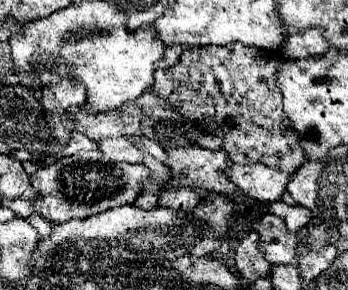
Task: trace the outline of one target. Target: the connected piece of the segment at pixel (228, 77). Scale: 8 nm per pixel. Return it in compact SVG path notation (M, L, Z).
M241 42L227 44L227 46L199 46L187 48L181 54L179 64L167 70L155 70L155 86L151 86L151 94L159 94L159 98L167 98L167 102L187 114L191 120L211 120L209 130L223 132L223 150L227 152L229 160L235 164L247 162L263 162L265 166L287 170L293 174L303 162L303 150L299 138L291 130L291 122L281 108L281 92L275 86L277 80L277 56L269 50L255 50L255 46L243 46Z

